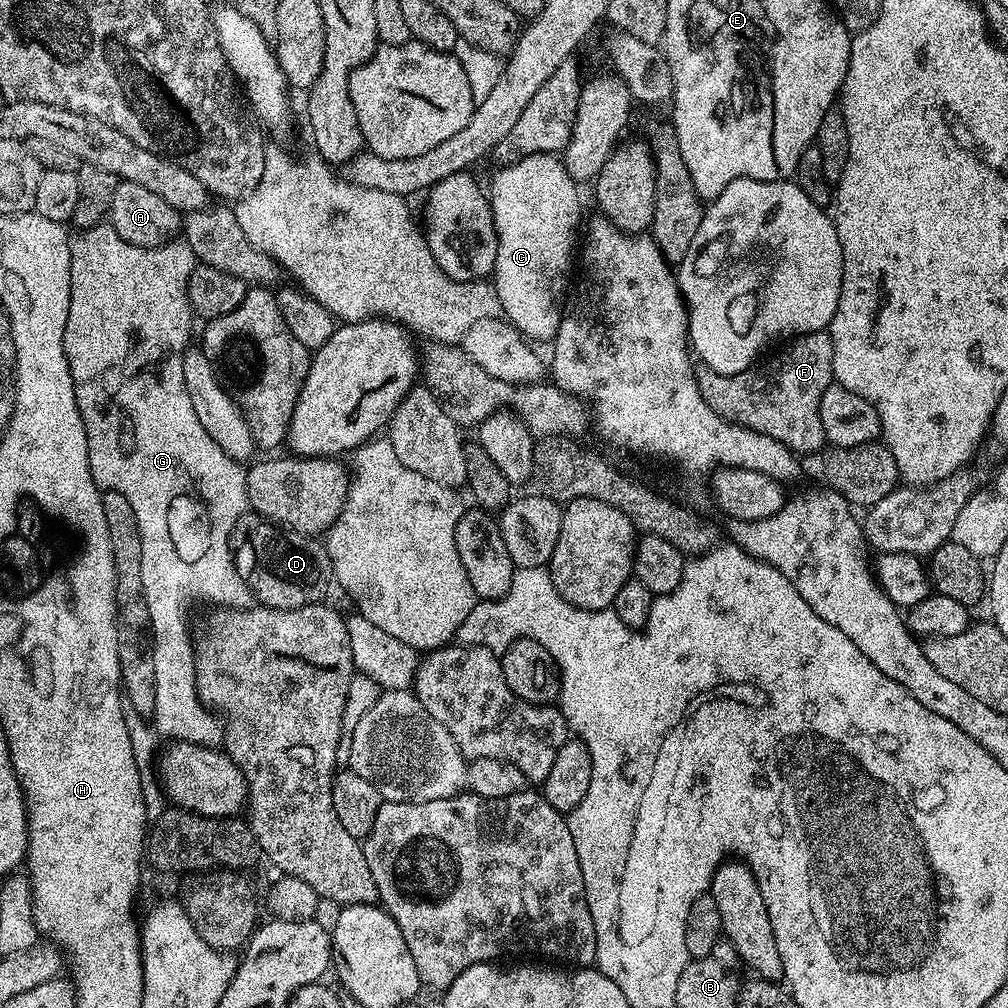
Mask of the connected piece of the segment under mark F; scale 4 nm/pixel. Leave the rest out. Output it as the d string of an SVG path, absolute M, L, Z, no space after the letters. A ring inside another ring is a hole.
M822 331L807 332L805 336L795 337L789 344L792 345L781 356L776 356L769 362L768 372L749 370L727 376L700 366L695 369L696 384L700 387L702 398L722 418L735 424L741 424L744 428L754 430L758 434L766 434L770 438L782 442L797 454L816 451L819 453L826 444L820 407L822 406L822 394L826 394L826 390L834 382L832 374L834 342L827 331Z

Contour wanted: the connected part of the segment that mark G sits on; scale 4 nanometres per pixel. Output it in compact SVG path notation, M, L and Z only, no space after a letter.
M101 222L94 225L92 228L85 228L79 233L80 237L71 241L72 246L72 261L70 262L70 310L66 318L66 334L64 335L64 349L66 350L66 358L70 366L70 374L74 378L74 394L78 402L78 410L82 414L82 422L86 426L86 438L88 439L88 457L90 458L90 474L94 478L94 482L104 492L117 492L124 495L126 502L130 502L130 506L134 509L134 518L138 518L138 530L142 538L142 558L140 559L140 573L142 574L142 586L144 587L144 597L146 598L146 606L148 607L148 627L150 629L150 647L152 650L152 661L154 662L154 702L156 707L152 709L151 719L156 719L156 728L164 736L169 736L167 739L172 742L183 742L185 744L201 744L207 748L219 745L224 739L224 730L221 721L217 719L213 713L209 712L204 707L203 702L198 698L196 693L196 671L194 670L194 658L196 657L196 650L194 647L194 632L188 629L188 608L187 604L191 600L204 600L210 604L220 604L221 609L224 610L243 610L249 607L250 604L250 589L246 583L245 577L239 576L236 573L236 564L232 561L232 531L236 528L236 523L240 520L240 515L243 514L244 508L246 512L246 468L241 461L230 458L230 454L226 454L222 450L222 446L218 446L218 442L214 442L214 438L210 438L210 434L206 434L206 430L202 430L202 426L198 422L198 414L194 414L194 406L190 402L190 394L186 394L186 378L182 378L182 358L184 351L190 347L188 340L192 336L192 320L194 321L194 313L190 302L188 301L188 279L193 270L195 270L198 263L196 255L190 250L190 246L185 244L183 239L173 238L167 244L159 244L157 248L139 248L130 242L123 240L119 234L112 229L111 223Z

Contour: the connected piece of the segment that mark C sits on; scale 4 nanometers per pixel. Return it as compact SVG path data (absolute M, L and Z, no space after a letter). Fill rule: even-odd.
M539 152L538 154L530 154L529 156L523 156L521 160L516 160L512 164L505 164L503 166L497 167L497 172L492 176L492 192L490 188L490 199L492 202L492 217L494 218L494 227L496 228L496 237L498 238L498 254L496 255L496 270L494 273L494 287L496 293L498 294L498 298L500 299L500 310L503 316L503 319L507 320L508 323L513 324L513 326L520 331L520 335L527 338L529 341L537 342L536 340L545 340L545 342L551 342L556 338L556 331L558 330L558 326L560 325L560 318L562 315L562 309L566 304L566 296L564 300L564 291L569 291L570 288L570 280L568 284L568 271L573 271L574 268L574 252L572 256L572 247L576 244L576 227L580 224L580 192L578 189L577 181L572 180L570 178L570 174L564 169L563 159L559 155L553 154L551 152Z

